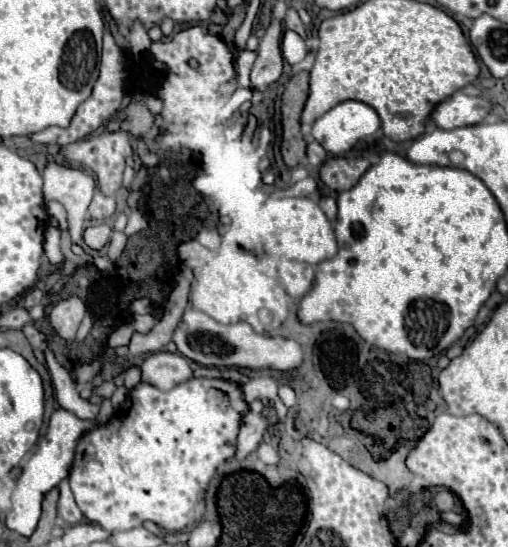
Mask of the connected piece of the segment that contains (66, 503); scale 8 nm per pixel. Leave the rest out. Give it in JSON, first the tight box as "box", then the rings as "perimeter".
{"box":[58,479,84,525],"perimeter":[[[64,479],[58,487],[60,487],[60,501],[58,501],[58,513],[60,513],[60,517],[66,523],[70,523],[70,525],[80,523],[84,517],[82,517],[82,511],[78,509],[78,505],[74,501],[74,495],[70,491],[70,485],[68,485],[68,479]]]}

